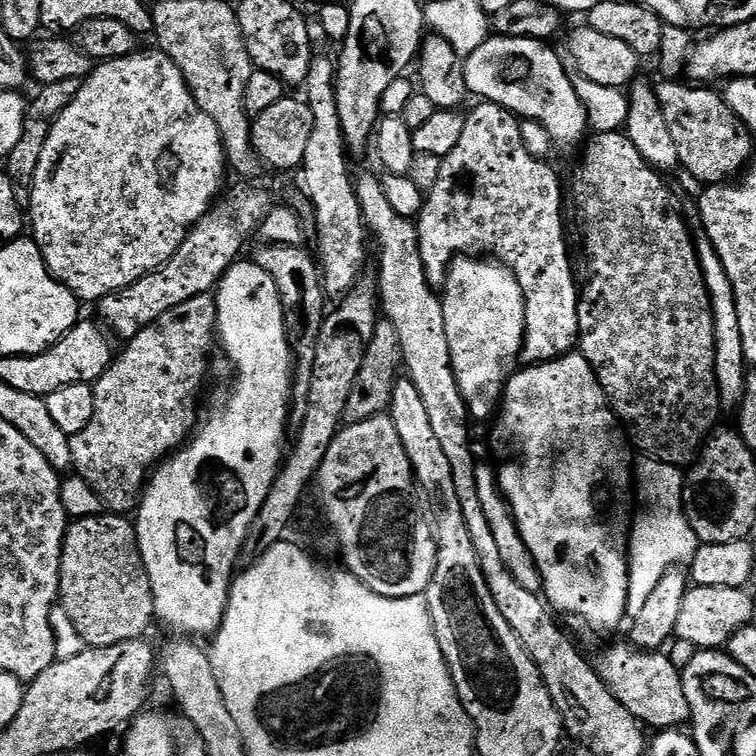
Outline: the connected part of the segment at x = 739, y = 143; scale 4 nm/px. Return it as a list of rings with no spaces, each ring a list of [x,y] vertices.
[[[688,82],[664,83],[668,84],[656,84],[656,93],[664,106],[666,126],[670,126],[674,146],[678,146],[683,171],[701,180],[704,186],[722,184],[729,178],[739,177],[750,164],[753,133],[741,124],[723,95],[719,91],[711,92],[708,86],[693,86]]]

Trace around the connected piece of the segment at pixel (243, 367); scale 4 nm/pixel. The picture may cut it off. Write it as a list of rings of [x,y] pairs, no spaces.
[[[237,262],[220,280],[214,292],[216,302],[216,331],[218,333],[218,344],[224,347],[226,355],[232,359],[232,368],[236,371],[236,381],[232,384],[232,393],[228,396],[224,408],[216,408],[208,416],[208,421],[203,421],[202,427],[195,433],[194,438],[189,439],[184,447],[179,449],[171,458],[163,461],[153,471],[146,487],[142,493],[142,499],[138,504],[138,511],[134,516],[136,525],[136,537],[138,546],[142,554],[142,562],[146,566],[146,574],[150,578],[150,586],[154,594],[154,606],[156,607],[157,617],[166,623],[172,624],[172,628],[184,638],[200,638],[196,636],[215,637],[220,631],[220,623],[224,620],[224,615],[228,609],[229,593],[232,590],[234,571],[232,567],[238,564],[238,557],[244,543],[248,537],[248,531],[252,529],[252,524],[258,518],[258,512],[262,510],[262,502],[270,494],[270,486],[274,482],[277,472],[282,463],[282,453],[284,448],[284,424],[289,423],[289,401],[292,398],[292,379],[293,379],[293,354],[288,341],[288,330],[284,325],[282,302],[279,300],[278,286],[274,278],[267,273],[266,269],[254,264],[253,262]]]

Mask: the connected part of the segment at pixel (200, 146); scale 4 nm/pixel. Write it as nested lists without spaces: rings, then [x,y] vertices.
[[[137,50],[126,58],[105,60],[97,63],[92,73],[84,77],[74,102],[70,102],[70,106],[66,106],[66,110],[62,110],[59,118],[52,123],[52,129],[46,138],[46,150],[42,150],[42,158],[38,158],[38,170],[34,174],[30,189],[31,235],[40,245],[44,261],[56,278],[76,295],[77,300],[99,302],[105,296],[128,288],[131,284],[137,284],[143,276],[167,264],[169,258],[182,246],[182,242],[194,225],[209,215],[217,203],[216,195],[224,188],[224,168],[226,172],[224,140],[220,136],[218,126],[214,124],[214,118],[210,118],[210,114],[203,112],[196,104],[182,70],[167,54],[159,50],[153,52]]]

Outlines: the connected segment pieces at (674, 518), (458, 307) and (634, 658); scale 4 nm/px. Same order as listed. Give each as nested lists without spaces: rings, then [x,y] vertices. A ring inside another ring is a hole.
[[[651,458],[641,461],[638,476],[644,479],[644,509],[637,520],[635,517],[630,528],[628,611],[632,614],[646,606],[654,586],[662,582],[662,574],[673,566],[684,566],[691,562],[698,547],[696,535],[684,511],[685,473],[675,464],[662,464]]]
[[[475,255],[461,256],[448,267],[442,299],[446,314],[446,342],[450,342],[450,358],[454,374],[458,378],[458,386],[462,390],[462,398],[468,404],[468,415],[473,421],[491,421],[504,395],[504,386],[513,371],[512,363],[524,351],[526,310],[522,286],[516,280],[516,275],[495,259],[477,258]]]
[[[625,642],[606,649],[604,656],[594,660],[596,673],[603,678],[604,685],[612,690],[618,702],[622,702],[634,718],[652,730],[676,730],[687,725],[692,718],[681,669],[664,655],[663,651],[646,652]]]

